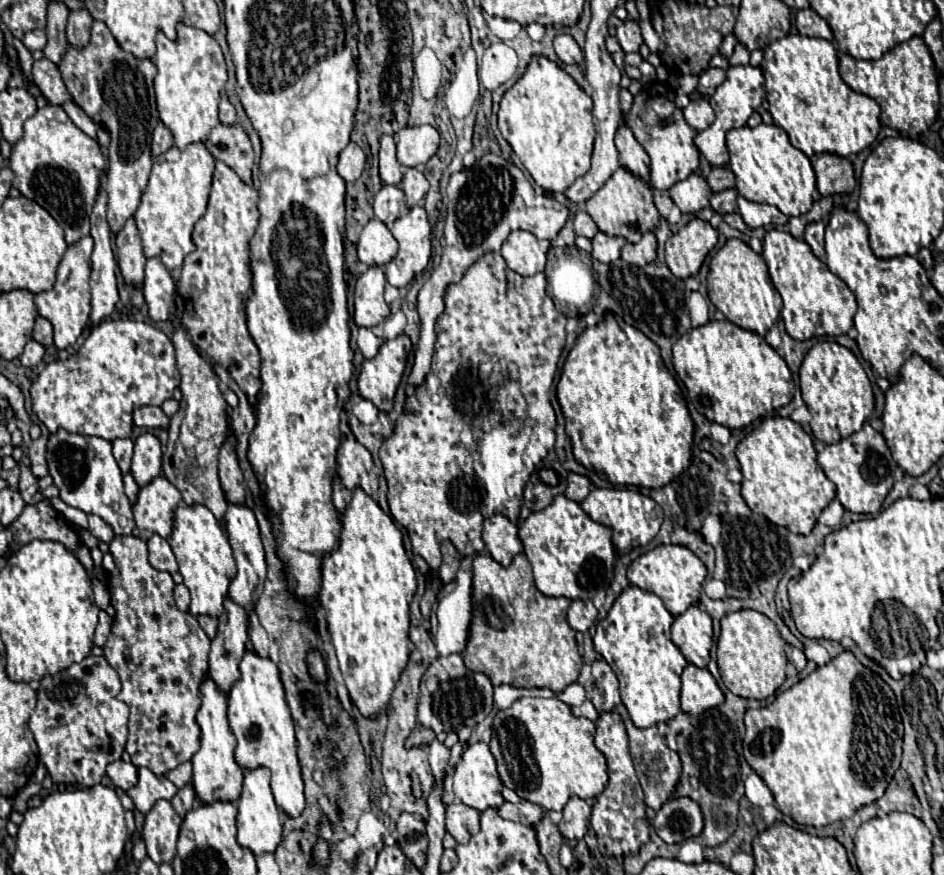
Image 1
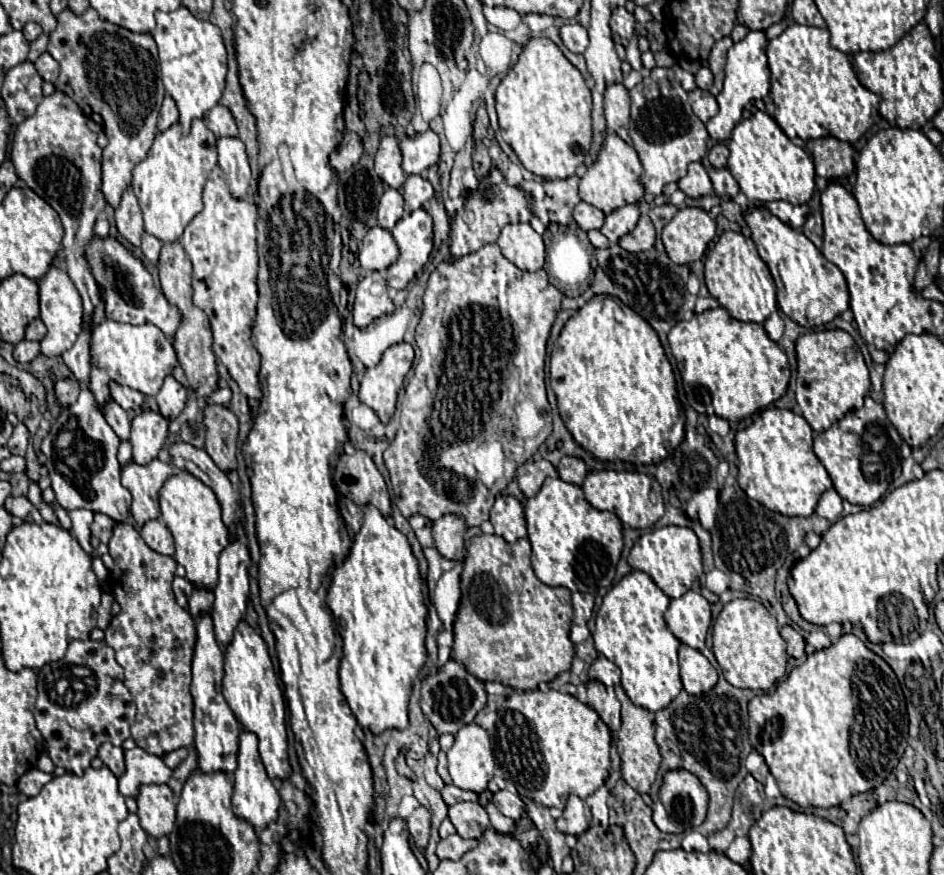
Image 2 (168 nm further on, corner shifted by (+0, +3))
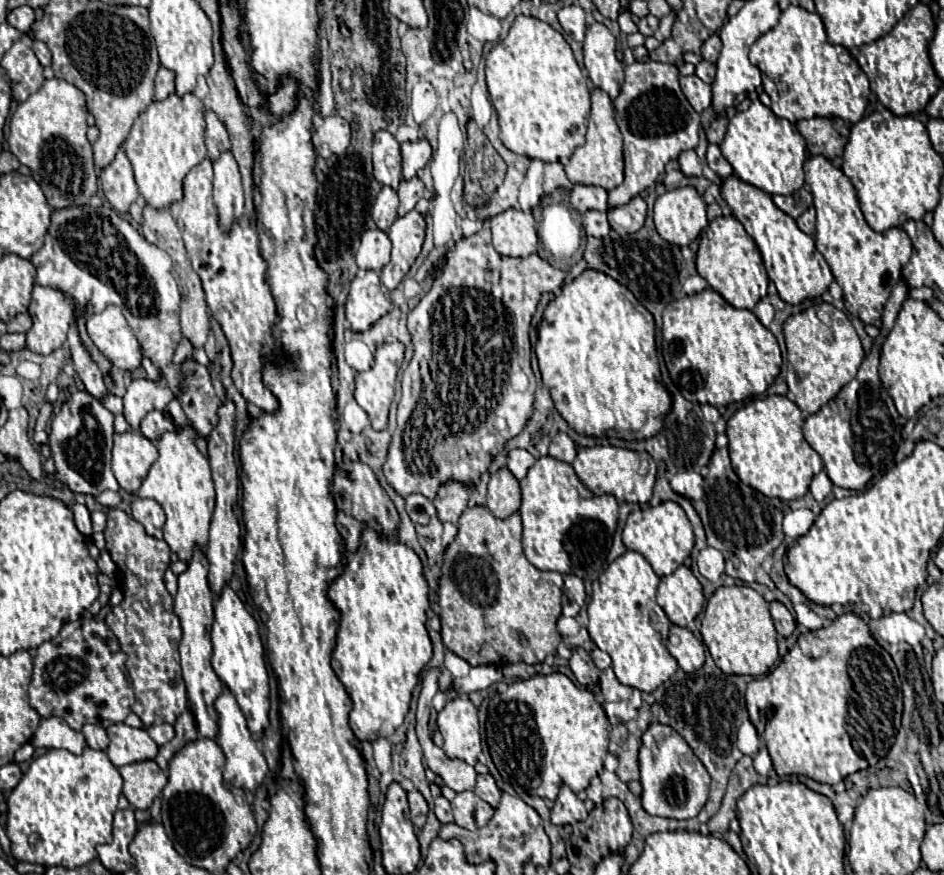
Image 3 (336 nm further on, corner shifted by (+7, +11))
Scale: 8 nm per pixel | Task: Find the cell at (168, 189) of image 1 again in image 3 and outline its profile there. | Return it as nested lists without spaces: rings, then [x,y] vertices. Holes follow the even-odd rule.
[[[173,93],[165,101],[153,101],[147,111],[139,115],[129,139],[123,143],[141,197],[157,211],[171,209],[175,201],[183,199],[185,175],[203,159],[207,159],[203,111],[205,107],[195,95],[177,97]]]

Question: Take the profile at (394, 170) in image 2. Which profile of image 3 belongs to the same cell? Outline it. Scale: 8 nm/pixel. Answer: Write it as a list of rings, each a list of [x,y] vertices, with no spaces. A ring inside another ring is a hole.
[[[377,131],[373,139],[373,167],[375,179],[381,185],[397,189],[401,181],[401,153],[399,143],[389,131]]]

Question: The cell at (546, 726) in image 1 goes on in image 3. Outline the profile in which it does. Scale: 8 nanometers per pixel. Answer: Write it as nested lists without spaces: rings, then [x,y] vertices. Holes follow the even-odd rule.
[[[557,671],[549,675],[535,675],[527,681],[519,679],[511,683],[505,693],[493,695],[485,727],[489,753],[501,777],[511,783],[513,789],[543,799],[557,799],[561,783],[571,787],[575,793],[587,789],[591,779],[601,771],[609,745],[609,721],[593,693],[575,687],[569,677]]]

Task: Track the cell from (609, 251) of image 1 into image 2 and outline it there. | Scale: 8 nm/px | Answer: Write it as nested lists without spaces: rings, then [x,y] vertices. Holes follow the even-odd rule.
[[[654,67],[650,75],[642,79],[634,89],[630,89],[632,97],[632,115],[630,115],[630,139],[632,147],[636,149],[640,161],[642,161],[642,175],[640,183],[644,187],[644,197],[636,205],[624,205],[612,213],[606,215],[606,223],[600,229],[612,243],[618,243],[622,235],[632,231],[638,223],[638,209],[644,203],[652,203],[668,183],[680,181],[686,175],[686,167],[692,161],[700,161],[708,153],[708,131],[704,123],[694,115],[688,93],[682,89],[682,85],[676,81],[674,71],[668,67]],[[628,209],[636,209],[634,215],[628,213]]]

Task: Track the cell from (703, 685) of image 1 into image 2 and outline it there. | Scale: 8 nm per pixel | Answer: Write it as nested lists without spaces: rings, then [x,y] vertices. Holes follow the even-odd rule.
[[[682,643],[678,649],[678,659],[680,659],[680,677],[684,689],[690,695],[706,693],[716,685],[718,673],[698,649],[692,649]]]

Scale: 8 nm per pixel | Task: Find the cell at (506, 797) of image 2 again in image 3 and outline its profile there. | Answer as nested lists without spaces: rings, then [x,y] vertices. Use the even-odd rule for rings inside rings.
[[[487,773],[487,775],[477,775],[477,787],[475,787],[475,793],[487,801],[493,809],[499,807],[499,801],[501,801],[501,791],[495,783],[495,779]]]

